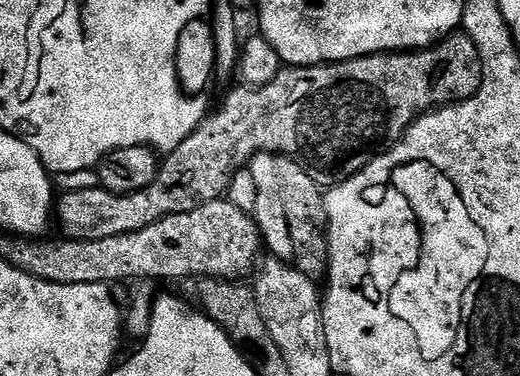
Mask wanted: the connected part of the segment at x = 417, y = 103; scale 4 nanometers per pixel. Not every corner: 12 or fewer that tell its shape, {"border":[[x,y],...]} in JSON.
{"border":[[465,33],[238,85],[156,181],[56,199],[65,238],[148,229],[258,154],[329,189],[482,84]]}

